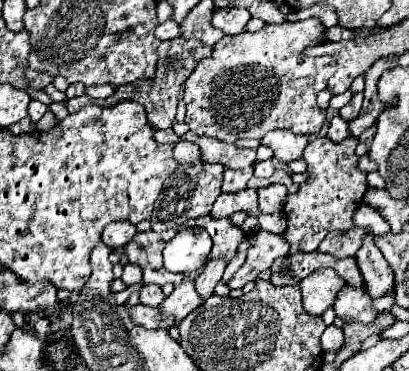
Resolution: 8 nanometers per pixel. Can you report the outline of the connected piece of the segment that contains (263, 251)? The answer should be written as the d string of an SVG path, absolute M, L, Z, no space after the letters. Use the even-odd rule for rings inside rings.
M255 229L249 235L249 243L251 243L251 247L247 251L245 263L229 281L231 289L243 289L245 283L255 281L261 271L269 269L277 257L287 255L287 251L289 251L289 245L283 241L281 235L275 235L275 233L269 233L263 229Z

